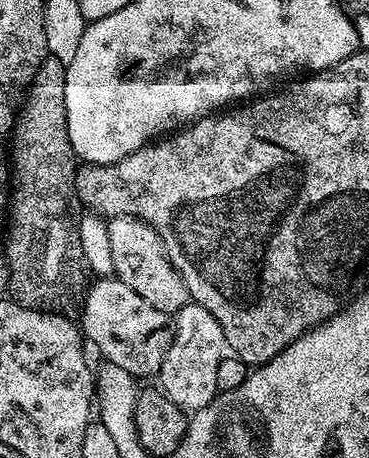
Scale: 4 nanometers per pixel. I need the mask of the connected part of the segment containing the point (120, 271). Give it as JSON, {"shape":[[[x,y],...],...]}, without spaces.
{"shape":[[[112,216],[106,221],[105,227],[109,230],[109,247],[113,250],[117,279],[137,290],[137,294],[141,294],[149,306],[168,314],[180,312],[189,302],[187,287],[173,262],[169,262],[157,230],[153,230],[153,226],[144,220],[132,216]]]}

